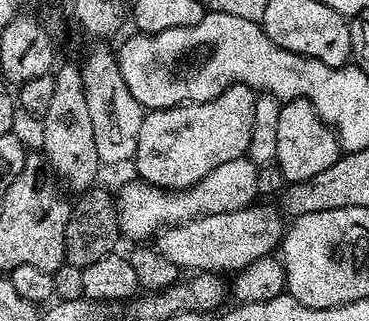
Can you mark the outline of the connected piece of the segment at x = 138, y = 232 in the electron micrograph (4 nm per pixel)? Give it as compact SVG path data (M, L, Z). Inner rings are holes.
M248 157L227 160L227 164L219 164L203 180L199 180L186 190L161 190L149 182L132 180L121 191L116 191L117 223L121 225L121 233L127 239L149 240L166 226L178 226L180 222L195 220L203 216L215 216L223 212L245 210L254 205L257 194L257 174L259 167Z

